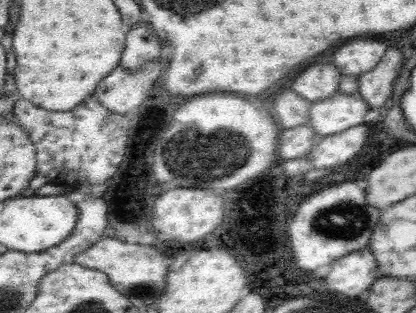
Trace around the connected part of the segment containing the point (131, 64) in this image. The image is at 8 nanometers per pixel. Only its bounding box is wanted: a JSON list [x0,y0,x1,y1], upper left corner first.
[124,23,162,71]

